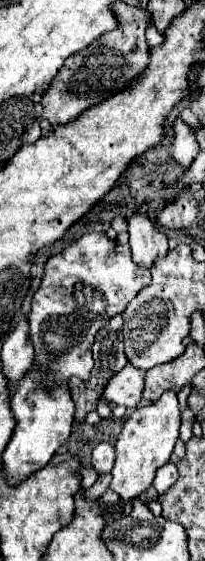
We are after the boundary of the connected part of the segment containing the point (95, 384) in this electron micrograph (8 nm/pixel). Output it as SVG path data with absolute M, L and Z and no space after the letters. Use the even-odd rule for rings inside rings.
M114 316L106 322L106 326L98 332L98 338L94 340L92 352L96 364L94 370L90 372L90 382L80 382L80 380L70 382L72 400L76 404L74 422L78 424L84 422L88 412L96 410L96 404L108 380L128 364L124 356L124 342L122 342L122 316ZM78 396L82 396L82 400L78 400Z

